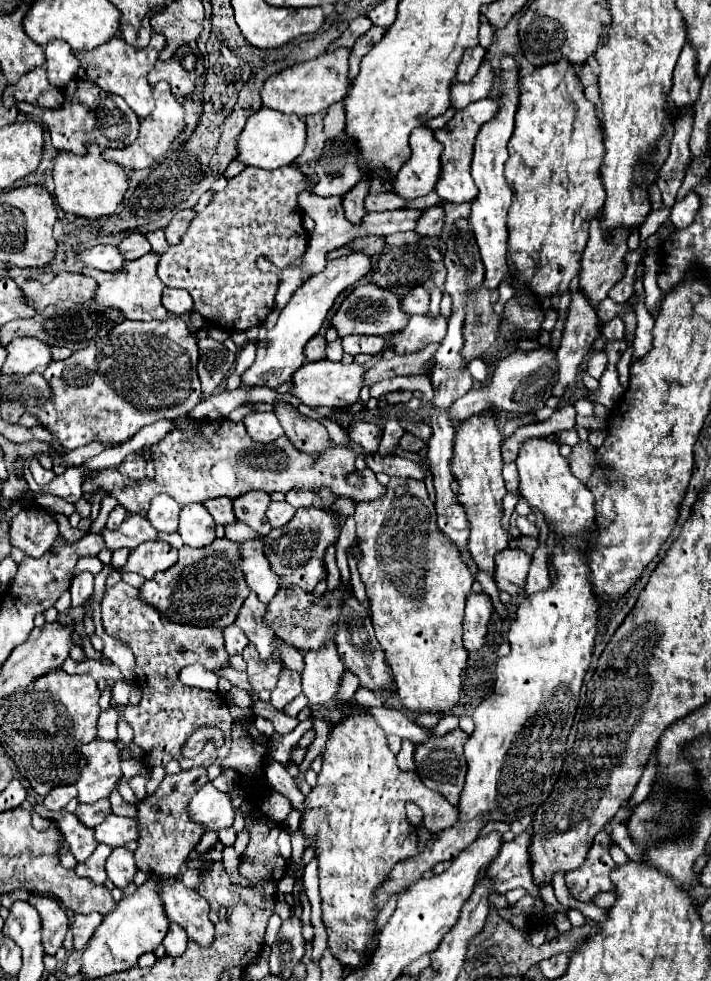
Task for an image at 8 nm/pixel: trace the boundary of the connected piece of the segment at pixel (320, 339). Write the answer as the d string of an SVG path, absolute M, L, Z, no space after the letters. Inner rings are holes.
M315 335L315 337L307 343L307 347L305 347L305 357L307 357L307 361L323 359L323 357L325 357L325 347L327 347L325 335Z

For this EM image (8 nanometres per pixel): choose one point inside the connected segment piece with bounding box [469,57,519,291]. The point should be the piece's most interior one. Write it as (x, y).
(488, 220)

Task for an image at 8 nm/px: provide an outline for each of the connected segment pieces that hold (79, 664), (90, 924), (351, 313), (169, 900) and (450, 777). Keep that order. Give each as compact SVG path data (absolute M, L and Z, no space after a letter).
M71 657L61 665L61 669L65 671L65 673L79 673L79 675L83 675L83 673L89 673L89 675L93 675L93 679L107 679L107 677L111 677L111 679L119 679L121 677L121 671L119 671L119 667L117 665L103 665L101 661L73 661Z
M97 913L75 915L75 921L71 925L71 931L73 931L73 947L77 951L87 947L87 941L91 939L93 931L99 927L101 921L103 921L103 915L97 915Z
M363 283L351 291L337 313L331 319L331 325L337 329L339 337L353 335L353 333L365 333L365 335L393 335L397 331L403 331L409 323L409 313L401 311L401 299L397 293L389 289L381 289L373 283Z
M157 875L157 877L161 877L161 899L163 899L163 907L165 907L165 913L167 913L169 921L181 925L185 929L187 937L191 941L195 941L197 945L211 947L213 939L215 939L215 927L209 919L209 903L195 889L187 889L175 877L165 877L165 875Z
M453 729L449 733L445 733L441 739L439 737L429 737L425 743L415 747L415 763L417 763L417 773L421 777L421 781L427 787L433 787L435 791L439 791L453 807L457 807L459 797L461 797L461 787L465 781L465 773L467 773L467 763L463 757L463 745L467 741L467 733L461 729Z

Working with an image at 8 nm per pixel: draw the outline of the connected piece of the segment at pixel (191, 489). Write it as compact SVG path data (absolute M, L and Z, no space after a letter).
M189 415L177 419L177 427L165 435L159 443L151 447L151 457L155 463L155 477L135 481L119 473L117 467L107 467L95 471L83 483L83 497L91 503L97 489L103 489L107 495L115 497L119 505L123 505L129 513L145 515L151 499L159 493L171 495L181 507L191 503L205 503L215 497L239 497L247 491L261 489L265 493L281 491L287 493L291 489L303 491L321 491L321 487L329 487L337 497L349 497L359 503L357 487L349 487L345 483L345 475L355 469L355 457L363 455L363 447L347 439L347 445L333 445L325 449L325 455L305 455L305 451L297 451L285 435L277 441L261 445L249 437L243 423L235 423L227 417L221 419L203 419L191 421Z

